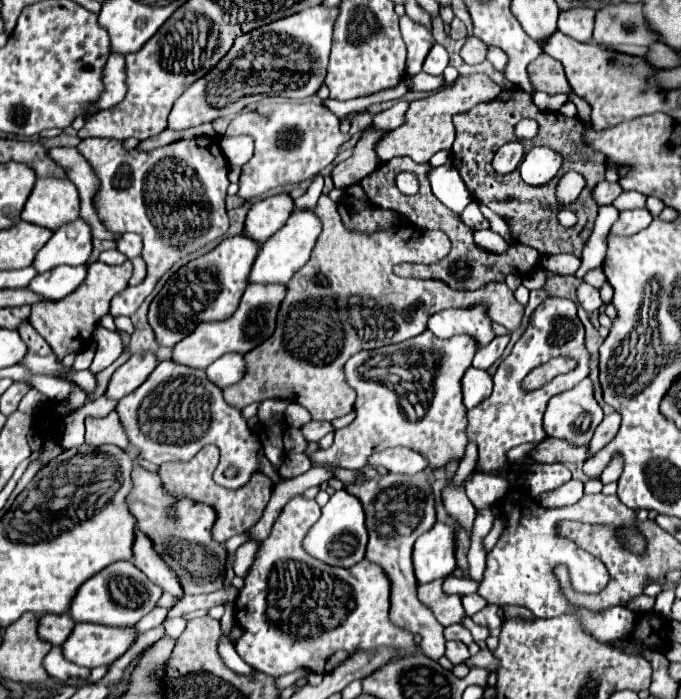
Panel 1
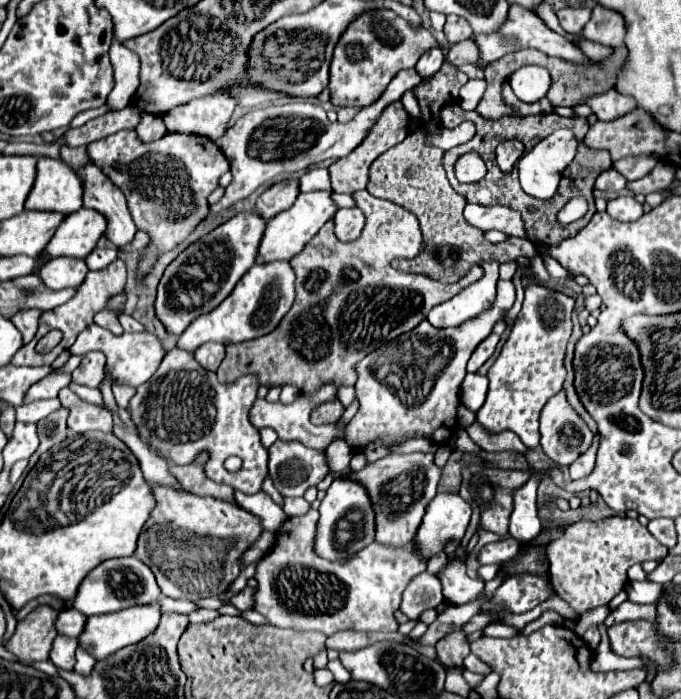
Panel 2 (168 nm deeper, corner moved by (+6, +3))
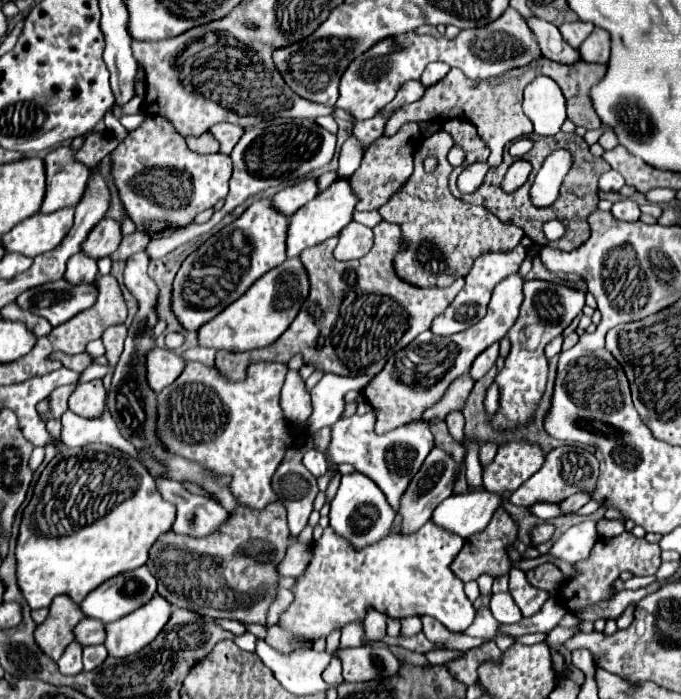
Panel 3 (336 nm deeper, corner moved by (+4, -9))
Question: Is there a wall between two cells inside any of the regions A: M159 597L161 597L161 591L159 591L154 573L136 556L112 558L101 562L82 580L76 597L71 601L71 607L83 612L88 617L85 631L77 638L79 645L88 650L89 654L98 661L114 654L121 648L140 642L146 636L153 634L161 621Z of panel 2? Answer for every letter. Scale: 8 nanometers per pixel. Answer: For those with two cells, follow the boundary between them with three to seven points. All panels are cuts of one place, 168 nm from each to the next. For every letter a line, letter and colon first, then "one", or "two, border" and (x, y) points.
A: two, border (158, 601), (123, 607), (116, 611), (94, 614), (88, 617)

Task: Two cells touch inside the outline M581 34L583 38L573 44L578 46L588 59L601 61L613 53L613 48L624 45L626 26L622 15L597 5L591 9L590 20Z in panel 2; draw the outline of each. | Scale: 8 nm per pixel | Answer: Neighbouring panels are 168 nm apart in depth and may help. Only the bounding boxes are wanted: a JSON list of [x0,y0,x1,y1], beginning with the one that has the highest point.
[[581,5,626,48],[573,38,613,61]]

